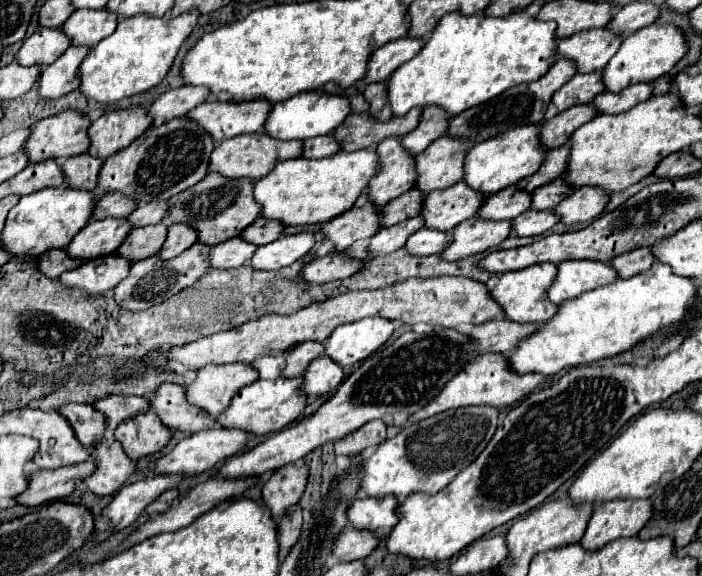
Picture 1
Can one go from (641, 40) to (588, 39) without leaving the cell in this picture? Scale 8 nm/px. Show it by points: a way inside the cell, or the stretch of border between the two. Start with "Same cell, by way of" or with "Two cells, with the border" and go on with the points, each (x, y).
Two cells, with the border (602, 72), (609, 63), (609, 60), (613, 58), (621, 47), (625, 34)

